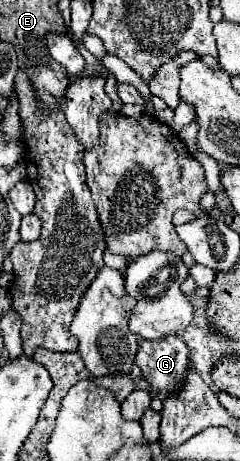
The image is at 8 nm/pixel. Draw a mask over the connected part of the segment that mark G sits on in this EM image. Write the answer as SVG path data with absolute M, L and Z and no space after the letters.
M168 336L154 342L140 340L136 364L142 368L150 390L166 398L184 386L192 360L188 346L178 336Z

